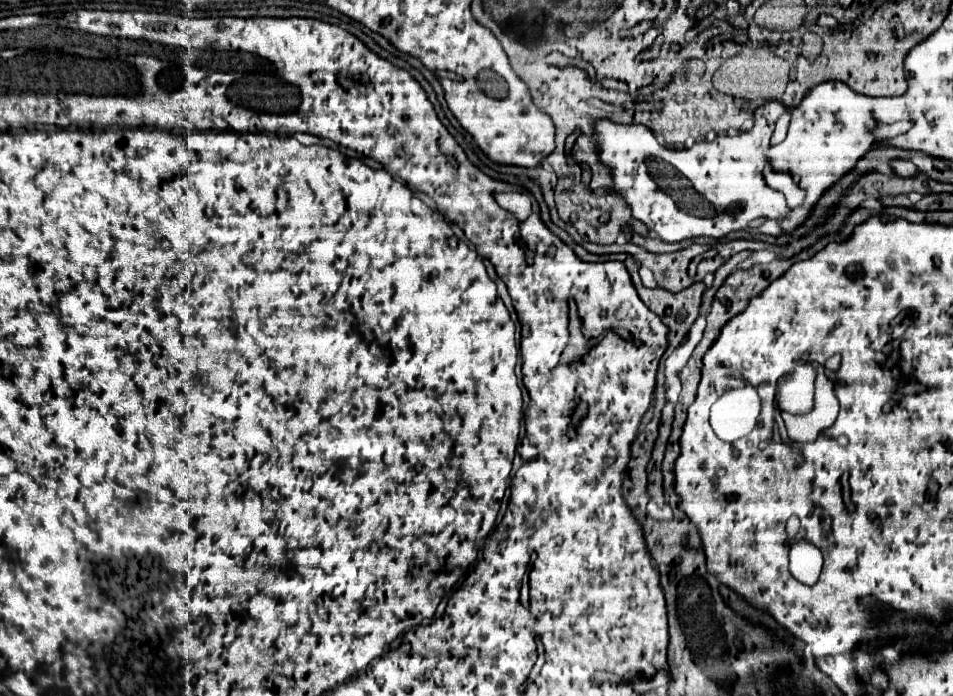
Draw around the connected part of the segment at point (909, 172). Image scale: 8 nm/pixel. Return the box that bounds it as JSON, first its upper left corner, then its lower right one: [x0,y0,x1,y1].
[889,158,917,176]

